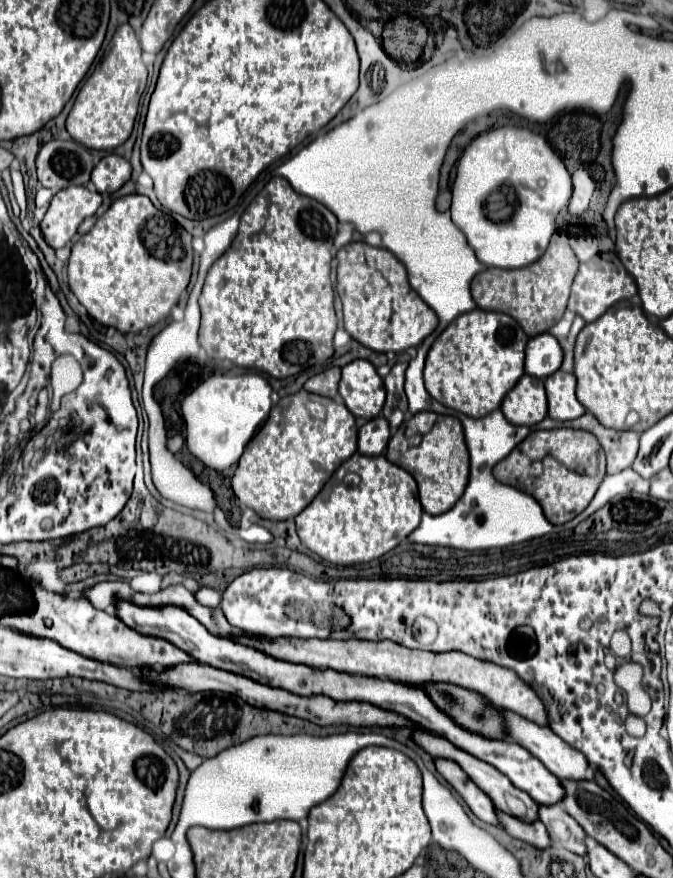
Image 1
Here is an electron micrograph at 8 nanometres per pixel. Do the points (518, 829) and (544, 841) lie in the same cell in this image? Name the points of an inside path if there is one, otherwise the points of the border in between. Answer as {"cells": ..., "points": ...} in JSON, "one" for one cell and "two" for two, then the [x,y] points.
{"cells":"one","points":[[530,838]]}

